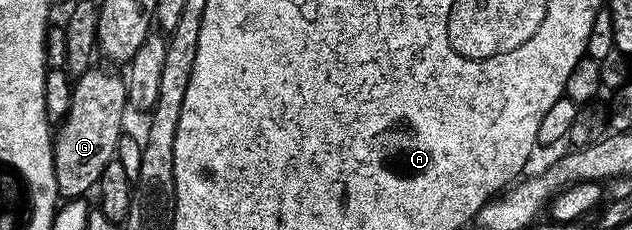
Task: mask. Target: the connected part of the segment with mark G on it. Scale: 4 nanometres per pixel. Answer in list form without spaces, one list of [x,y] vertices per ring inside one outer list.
[[[91,66],[82,76],[73,81],[72,106],[68,106],[68,114],[64,122],[57,125],[54,142],[54,169],[56,170],[56,186],[62,198],[82,198],[86,191],[93,189],[98,183],[100,174],[110,160],[115,159],[118,151],[118,140],[122,137],[121,119],[127,106],[126,82],[120,75],[109,72],[106,68]]]

